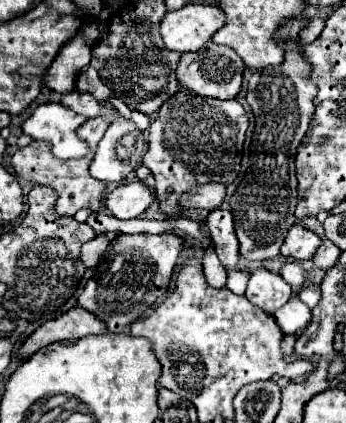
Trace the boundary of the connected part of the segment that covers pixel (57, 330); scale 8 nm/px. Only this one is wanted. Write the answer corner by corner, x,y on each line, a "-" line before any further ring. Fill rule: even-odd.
72,308
66,314
54,320
48,320
40,328
36,328
20,346
18,358
28,360
36,350
48,344
62,342
62,340
78,340
90,334
102,334
102,332
106,332
104,322
100,322
96,316
88,314
86,310

